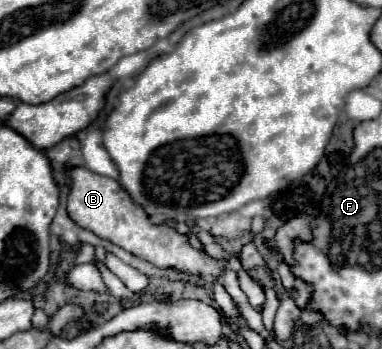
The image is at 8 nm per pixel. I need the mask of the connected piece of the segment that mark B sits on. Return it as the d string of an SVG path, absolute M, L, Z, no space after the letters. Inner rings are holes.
M69 166L65 170L67 180L71 182L71 190L67 196L67 212L69 218L79 224L85 230L91 230L103 240L109 240L117 246L121 246L127 252L133 252L135 256L141 256L143 260L149 260L151 264L159 268L177 268L185 270L189 274L199 274L203 278L219 276L223 272L225 262L217 262L209 258L205 252L193 250L187 242L187 236L179 234L167 224L153 224L141 208L133 204L129 194L121 190L117 180L105 178L101 174L95 174L81 166Z

